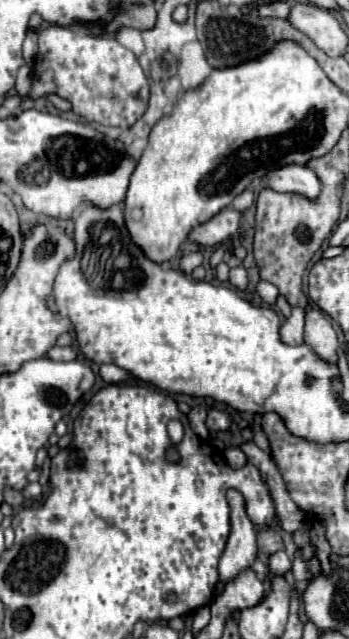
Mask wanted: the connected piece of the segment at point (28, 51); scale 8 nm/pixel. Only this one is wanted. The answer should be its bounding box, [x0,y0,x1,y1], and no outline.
[23,30,37,64]

